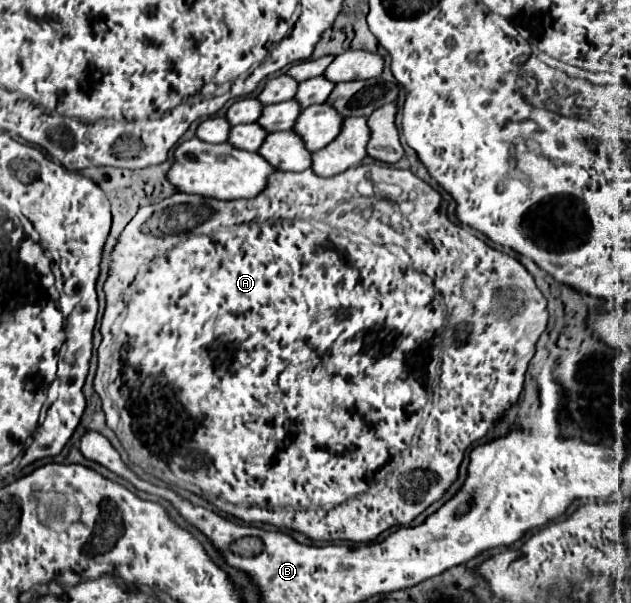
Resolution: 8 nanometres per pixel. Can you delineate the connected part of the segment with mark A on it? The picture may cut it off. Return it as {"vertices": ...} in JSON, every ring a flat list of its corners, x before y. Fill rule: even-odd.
{"vertices":[[380,163,355,165,329,179,319,177,313,169,301,173,277,171,277,175,269,177,267,189,253,199,221,201,205,199,203,195,175,193,165,201,141,207,125,227,115,247,109,279,105,281,105,293,107,309,101,321,103,341,99,345,95,391,103,401,103,411,111,429,113,401,119,409,119,425,115,433,133,461,129,464,133,472,145,480,159,477,176,492,179,487,184,487,213,503,219,512,231,513,249,523,271,523,275,527,295,529,313,541,347,539,367,543,393,525,411,523,433,501,441,499,445,489,459,475,465,449,473,441,481,439,489,431,491,423,517,401,527,365,535,353,535,343,545,331,549,317,547,301,537,289,533,275,527,273,515,257,493,249,483,237,449,221,447,203,429,183,410,170],[363,179,401,185,403,193,413,197,415,211,407,215,405,225,385,223,379,219,367,221,355,215,355,203,351,197,355,197,355,185],[319,221,327,225,323,233,319,231],[335,227,341,227,341,231,353,231,353,235,365,235,371,243,333,243,331,233],[121,311,121,331,125,341,119,349,119,391,113,391,113,327,117,327],[351,499,357,499,357,507,337,507]]}

